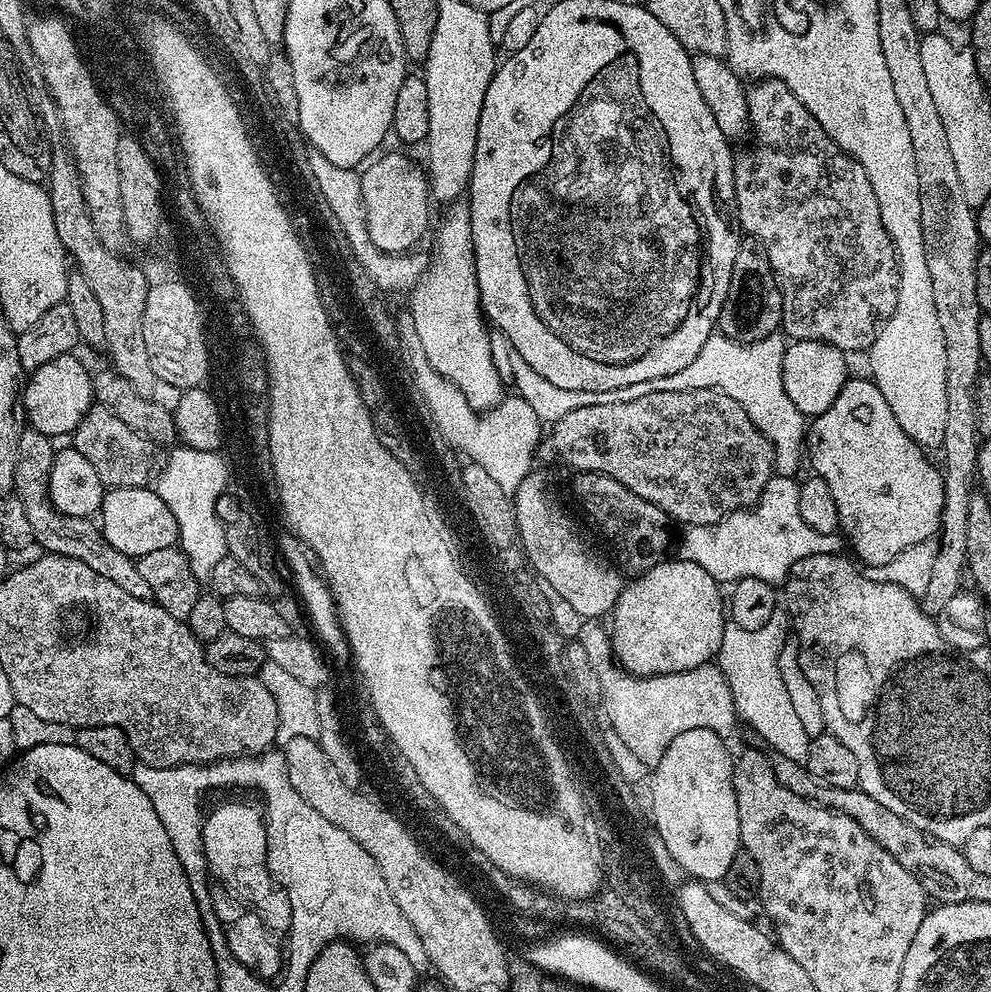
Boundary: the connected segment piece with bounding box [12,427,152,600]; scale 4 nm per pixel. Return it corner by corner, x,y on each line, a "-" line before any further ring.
25,427
18,438
12,486
14,495
20,499
26,510
33,541
37,545
41,544
44,547
41,549
45,553
62,554
66,558
74,558
78,562
83,562
84,565
90,566
90,570
94,570
94,574
102,574
102,578
110,578
114,586
126,590
126,594
130,594
133,598
151,600
150,586
144,581
142,574
138,574
136,560
133,557
114,550
114,546
106,542
103,532
91,519
62,514
50,502
48,479
50,478
50,466
57,453
57,449
52,448
52,444
54,444
53,437
29,427

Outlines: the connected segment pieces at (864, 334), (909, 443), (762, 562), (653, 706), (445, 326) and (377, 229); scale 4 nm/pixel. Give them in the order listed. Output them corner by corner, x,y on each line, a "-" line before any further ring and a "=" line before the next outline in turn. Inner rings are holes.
760,78
753,84
756,85
753,88
751,85
746,93
748,96
748,122
751,135
753,137
756,135
756,149
753,152
744,152
741,156
739,153
734,159
735,219
747,235
762,242
762,246
766,250
766,258
770,258
772,273
776,275
776,282
780,285
780,293
782,294
784,313
780,323
783,335
792,340
817,340
823,344
834,346
846,354
860,351
863,353
875,342
880,327
894,315
894,306
898,304
898,282
900,281
896,251
892,245
890,234
886,234
886,226
882,226
882,210
878,210
878,198
874,198
874,186
870,186
870,178
866,178
866,170
862,170
862,166
853,156
842,151
832,141
830,134
826,134
826,130
822,130
822,126
814,118
814,114
810,114
810,110
806,110
806,106
802,106
802,102
798,102
798,98
790,90
790,86
771,78
=
850,378
842,386
842,390
838,394
838,398
834,398
834,402
830,402
830,406
822,413
815,417
807,425
806,428
806,460
812,463
811,471
817,476
821,476
825,480
826,485
830,488
830,493
834,496
834,503
838,508
839,531
842,533
843,539
852,543
852,548
856,551
855,559
861,565
871,566
873,564
885,564
894,558
898,558
898,554
902,554
902,550
906,550
910,546
914,546
923,540
933,539
940,531
940,519
942,518
942,502
944,501
944,478
939,467
936,468
928,461
929,453
921,448
919,444
915,444
910,438
910,434
906,434
906,430
902,430
902,426
898,426
898,418
894,418
894,410
890,410
886,398
882,398
882,390
878,390
878,386
870,378
864,380
856,380
=
774,474
756,505
732,512
718,523
687,527
680,542
679,557
702,566
711,577
716,572
736,572
736,581
750,577
773,586
783,585
793,564
812,556
812,544
808,540
842,540
839,533
820,534
804,522
800,515
799,490
795,477
-
748,564
752,564
752,572
748,572
=
588,618
581,623
578,635
578,646
585,651
585,654
593,662
593,668
597,671
598,683
601,686
602,712
608,715
611,727
634,750
638,758
646,765
655,765
656,761
662,758
666,746
678,738
678,734
686,734
686,730
714,730
725,741
731,741
731,736
736,732
738,724
738,713
734,706
734,698
730,686
726,682
723,670
719,663
709,662
698,666
694,670
675,672
665,676
631,676
616,663
612,655
612,637
609,629
604,628
603,623
=
467,211
450,213
437,230
436,253
431,253
428,268
412,289
410,299
414,329
430,366
456,386
472,408
487,410
496,407
505,399
506,388
494,366
488,337
490,328
480,306
476,259
472,253
472,223
=
400,152
379,156
363,169
360,176
369,241
378,246
380,252
404,254
415,249
412,247
423,238
428,228
429,179
421,165
419,168
410,157

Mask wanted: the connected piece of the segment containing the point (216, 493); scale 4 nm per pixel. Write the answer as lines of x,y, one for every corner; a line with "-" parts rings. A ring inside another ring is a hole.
176,446
167,453
164,469
154,481
154,491
170,506
170,514
178,524
180,551
188,555
190,570
194,570
197,580
204,582
211,577
214,566
228,555
222,522
216,513
218,498
229,487
228,464
220,452
207,452

